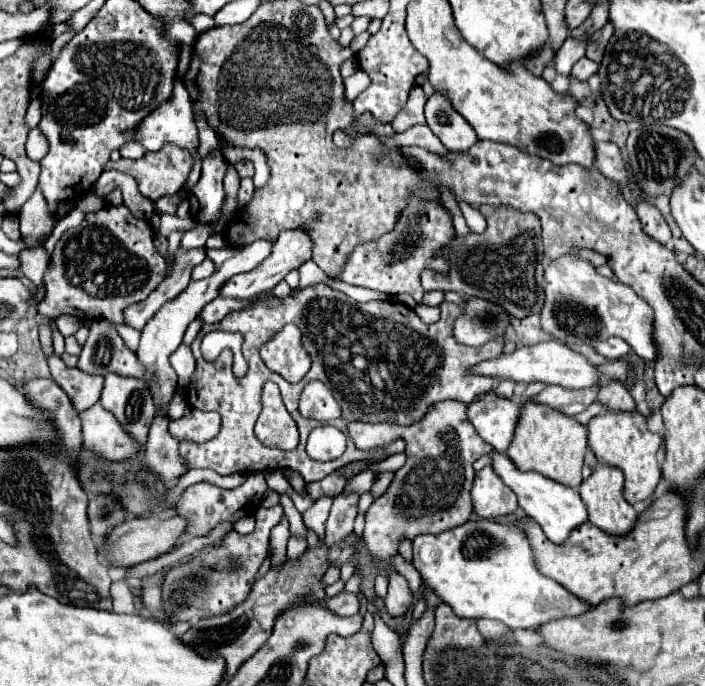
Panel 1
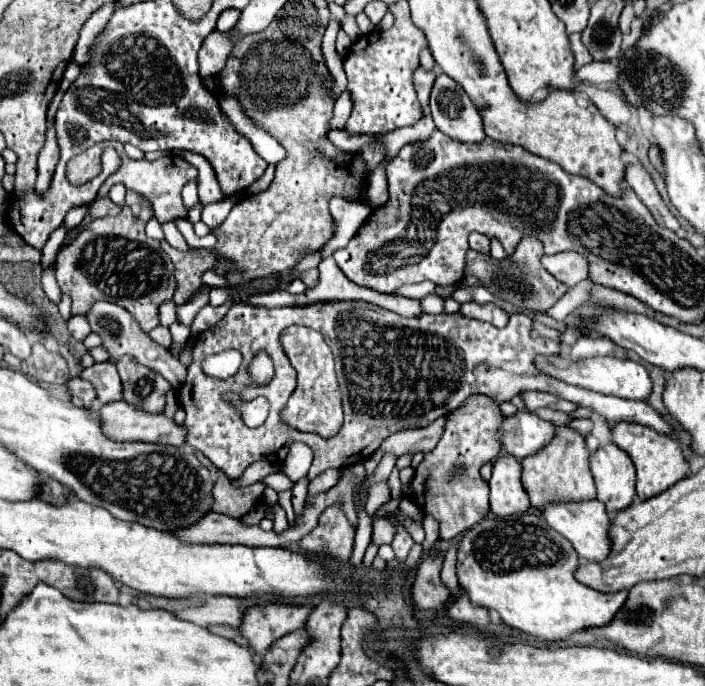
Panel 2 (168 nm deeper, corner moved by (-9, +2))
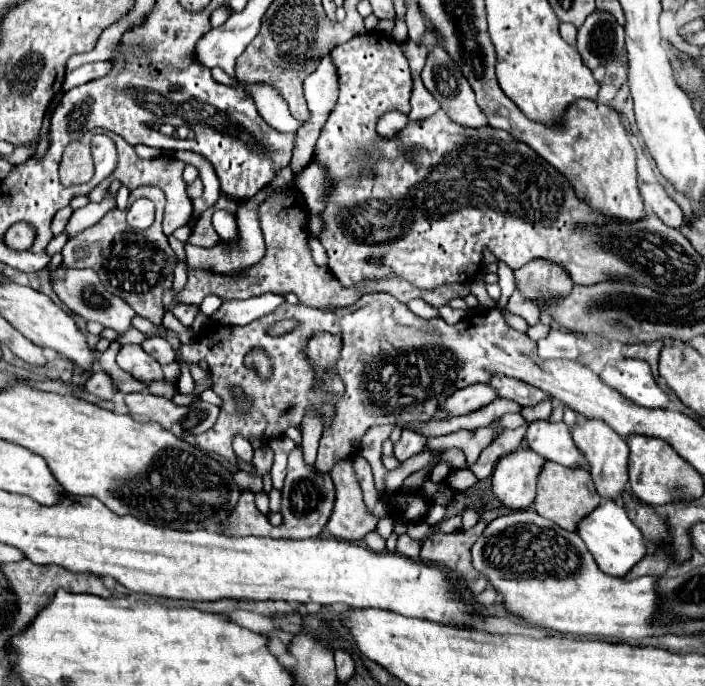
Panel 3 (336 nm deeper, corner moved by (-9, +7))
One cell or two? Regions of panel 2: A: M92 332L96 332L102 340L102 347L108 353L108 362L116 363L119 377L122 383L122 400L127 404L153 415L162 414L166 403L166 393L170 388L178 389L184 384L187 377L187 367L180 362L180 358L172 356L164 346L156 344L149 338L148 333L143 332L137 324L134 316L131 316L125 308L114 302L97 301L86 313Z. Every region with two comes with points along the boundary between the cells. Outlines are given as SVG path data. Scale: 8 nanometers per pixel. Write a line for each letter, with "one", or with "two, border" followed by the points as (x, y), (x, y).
A: two, border (115, 362), (122, 355), (128, 354), (138, 363), (159, 373), (172, 386)

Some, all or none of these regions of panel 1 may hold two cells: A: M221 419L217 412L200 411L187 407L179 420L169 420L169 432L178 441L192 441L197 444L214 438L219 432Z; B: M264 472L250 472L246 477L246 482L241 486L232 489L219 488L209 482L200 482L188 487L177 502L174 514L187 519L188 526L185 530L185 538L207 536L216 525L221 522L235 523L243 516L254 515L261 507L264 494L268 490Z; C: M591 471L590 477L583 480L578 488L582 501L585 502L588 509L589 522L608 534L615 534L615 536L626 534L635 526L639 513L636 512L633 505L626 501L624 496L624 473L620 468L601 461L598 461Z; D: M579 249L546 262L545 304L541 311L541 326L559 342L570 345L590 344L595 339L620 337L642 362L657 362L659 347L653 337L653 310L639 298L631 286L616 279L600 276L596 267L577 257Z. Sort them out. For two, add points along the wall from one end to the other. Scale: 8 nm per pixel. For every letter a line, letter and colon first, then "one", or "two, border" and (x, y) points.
A: one
B: one
C: one
D: one

